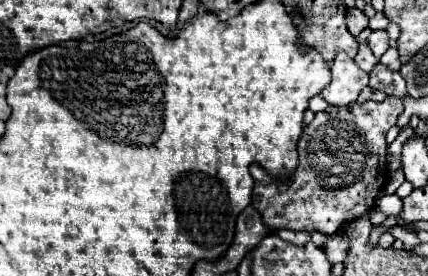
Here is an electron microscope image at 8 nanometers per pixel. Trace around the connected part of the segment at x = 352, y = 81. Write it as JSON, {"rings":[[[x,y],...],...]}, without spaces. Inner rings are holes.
{"rings":[[[338,53],[330,63],[332,81],[320,93],[330,105],[350,105],[356,101],[358,93],[368,85],[368,73],[362,71],[354,59],[346,57],[346,53]]]}

